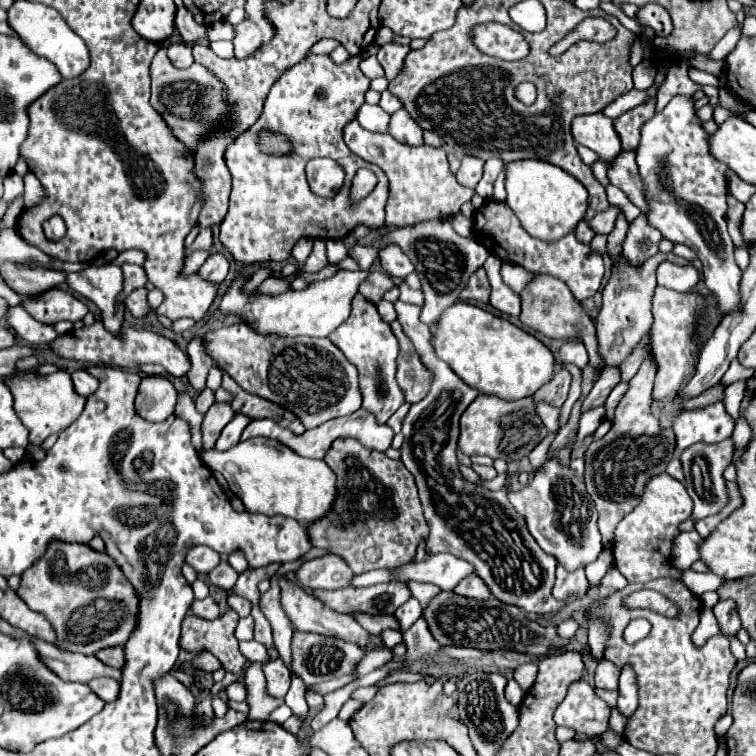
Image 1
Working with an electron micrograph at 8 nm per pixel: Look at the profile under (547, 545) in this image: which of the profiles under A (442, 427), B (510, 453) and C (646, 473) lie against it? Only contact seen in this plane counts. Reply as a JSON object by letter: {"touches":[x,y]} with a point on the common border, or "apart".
{"A":{"touches":[528,529]},"B":"apart","C":{"touches":[596,510]}}

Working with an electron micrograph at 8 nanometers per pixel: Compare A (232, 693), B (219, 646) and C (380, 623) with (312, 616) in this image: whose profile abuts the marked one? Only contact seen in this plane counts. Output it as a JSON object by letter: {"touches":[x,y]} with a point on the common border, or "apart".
{"A":"apart","B":"apart","C":{"touches":[359,624]}}

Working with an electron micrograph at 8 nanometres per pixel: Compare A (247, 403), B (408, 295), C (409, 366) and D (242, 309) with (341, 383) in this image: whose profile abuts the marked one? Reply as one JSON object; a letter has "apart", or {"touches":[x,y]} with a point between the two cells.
{"A":{"touches":[266,399]},"B":"apart","C":"apart","D":{"touches":[280,336]}}

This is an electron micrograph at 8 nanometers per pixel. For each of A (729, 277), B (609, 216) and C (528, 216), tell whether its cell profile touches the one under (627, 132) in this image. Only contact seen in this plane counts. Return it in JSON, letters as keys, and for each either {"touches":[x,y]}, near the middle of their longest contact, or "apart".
{"A":{"touches":[640,129]},"B":"apart","C":"apart"}

